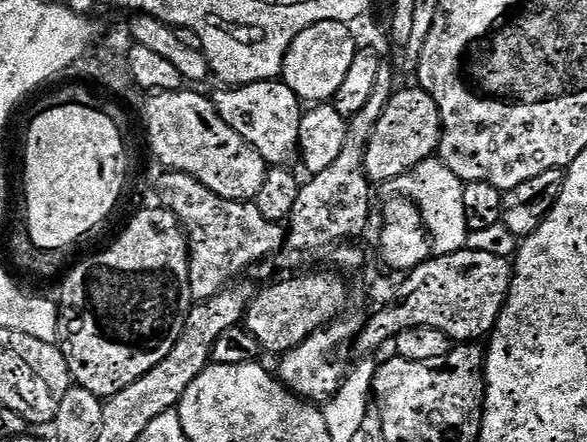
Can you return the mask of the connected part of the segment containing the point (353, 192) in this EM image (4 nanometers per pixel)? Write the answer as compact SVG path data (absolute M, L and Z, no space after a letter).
M368 99L365 106L357 112L357 114L353 115L350 119L348 119L347 123L347 130L346 130L346 140L344 142L344 146L342 148L341 154L339 154L337 160L329 168L327 168L325 171L321 172L320 174L314 175L309 181L311 181L308 185L305 184L299 191L299 195L297 196L297 200L295 204L291 207L290 212L288 214L287 219L287 225L285 228L285 244L286 247L288 246L295 252L309 252L311 250L319 250L321 248L325 248L329 245L332 247L333 245L336 245L337 243L346 241L347 239L355 240L353 238L360 235L362 237L366 233L366 228L368 224L368 218L370 213L373 211L373 205L371 205L371 189L372 185L370 183L369 178L366 176L365 172L365 150L366 146L369 143L370 136L373 135L374 132L374 126L379 120L379 116L382 115L384 106L379 106L379 108L373 108L371 110L371 101Z

